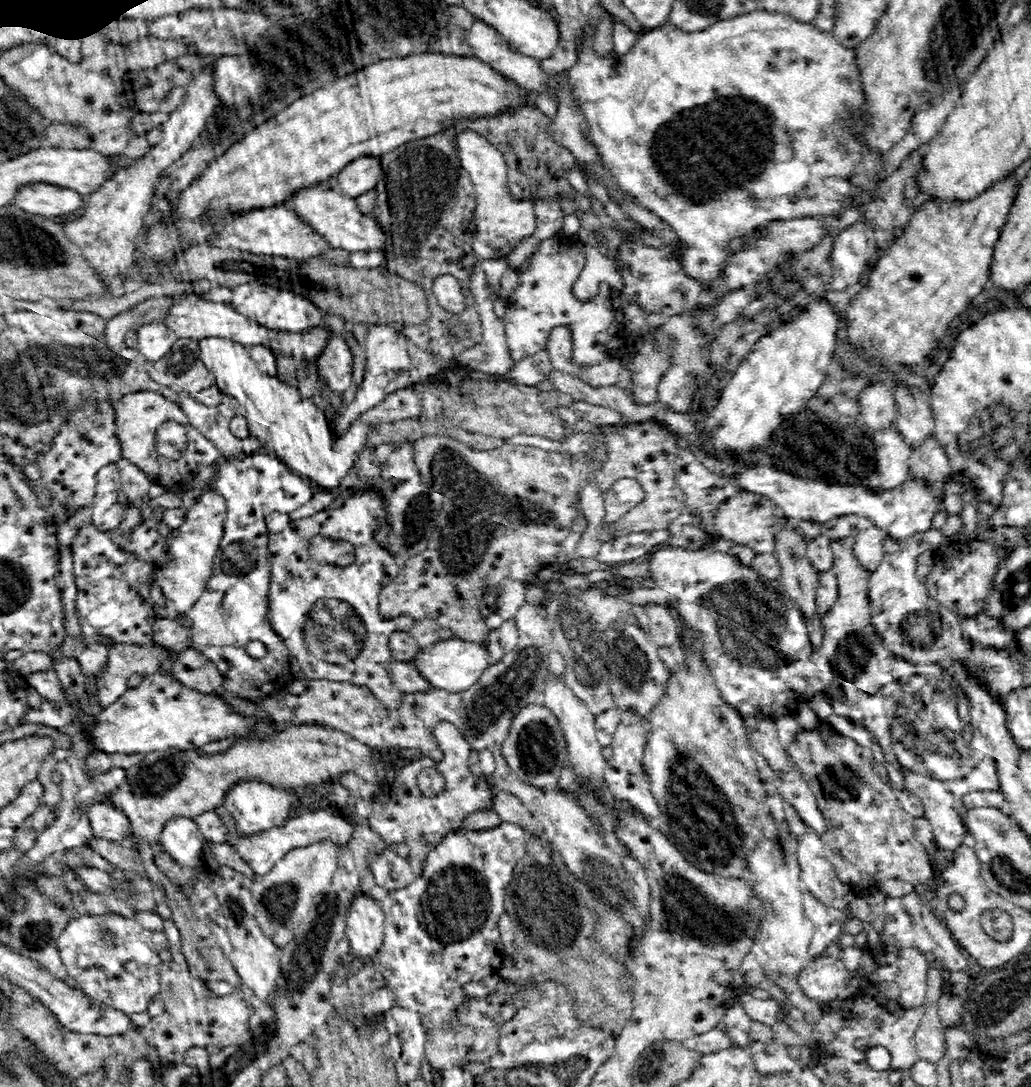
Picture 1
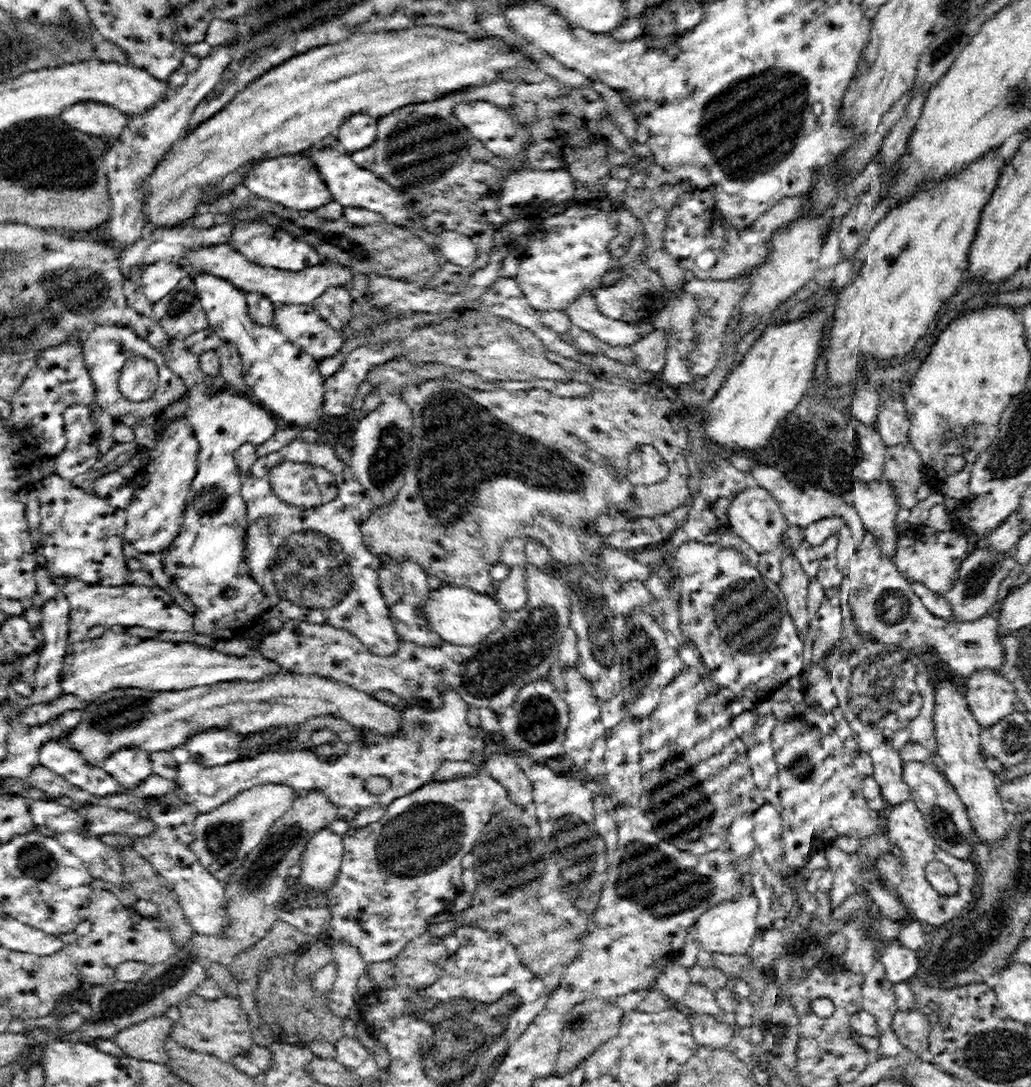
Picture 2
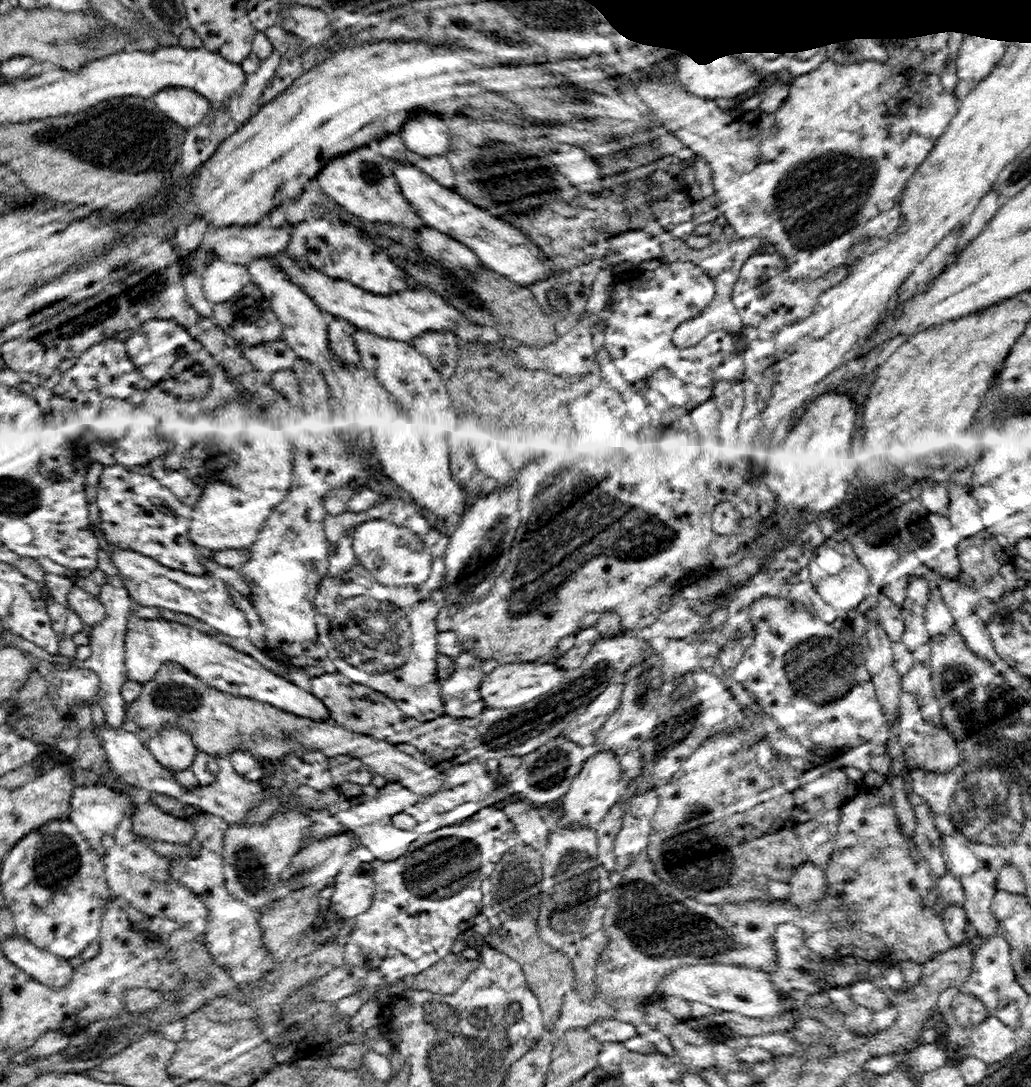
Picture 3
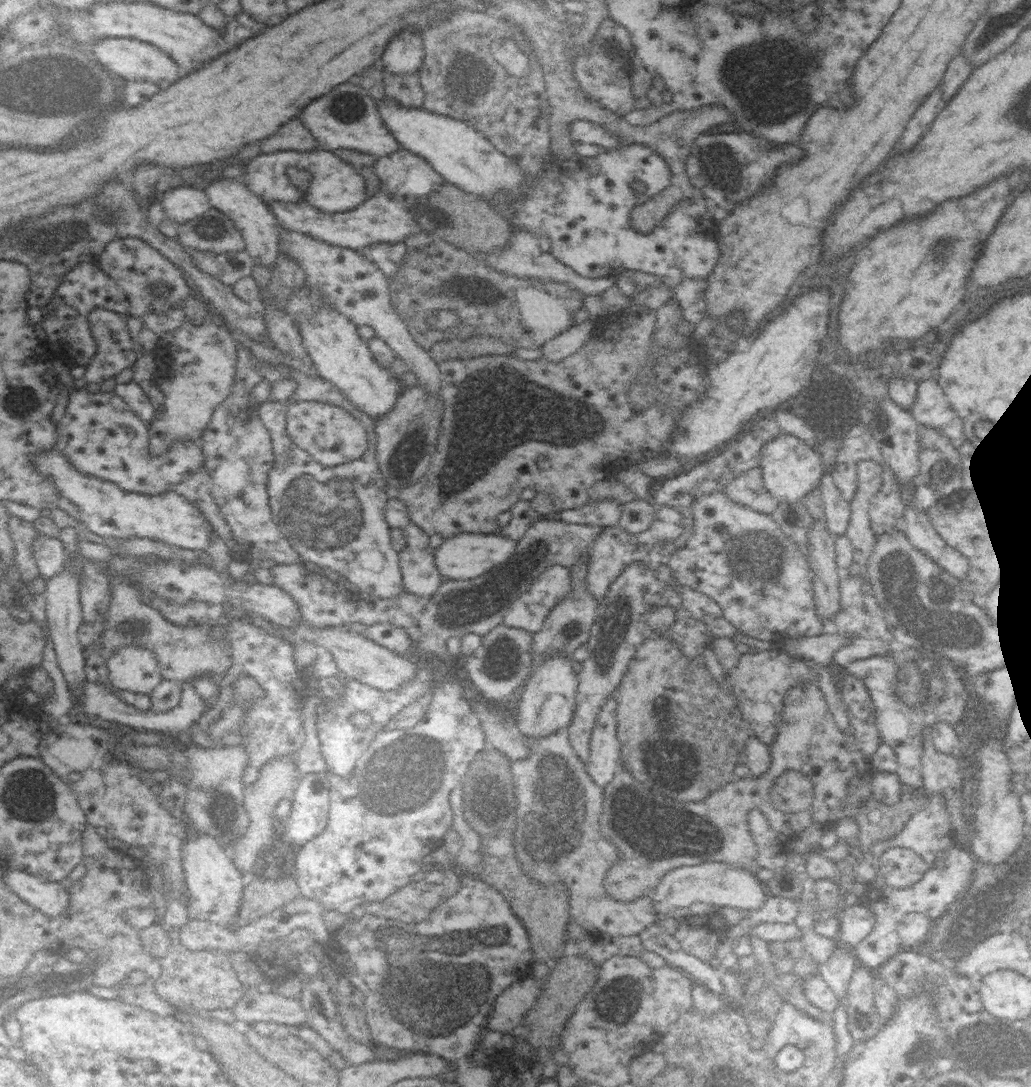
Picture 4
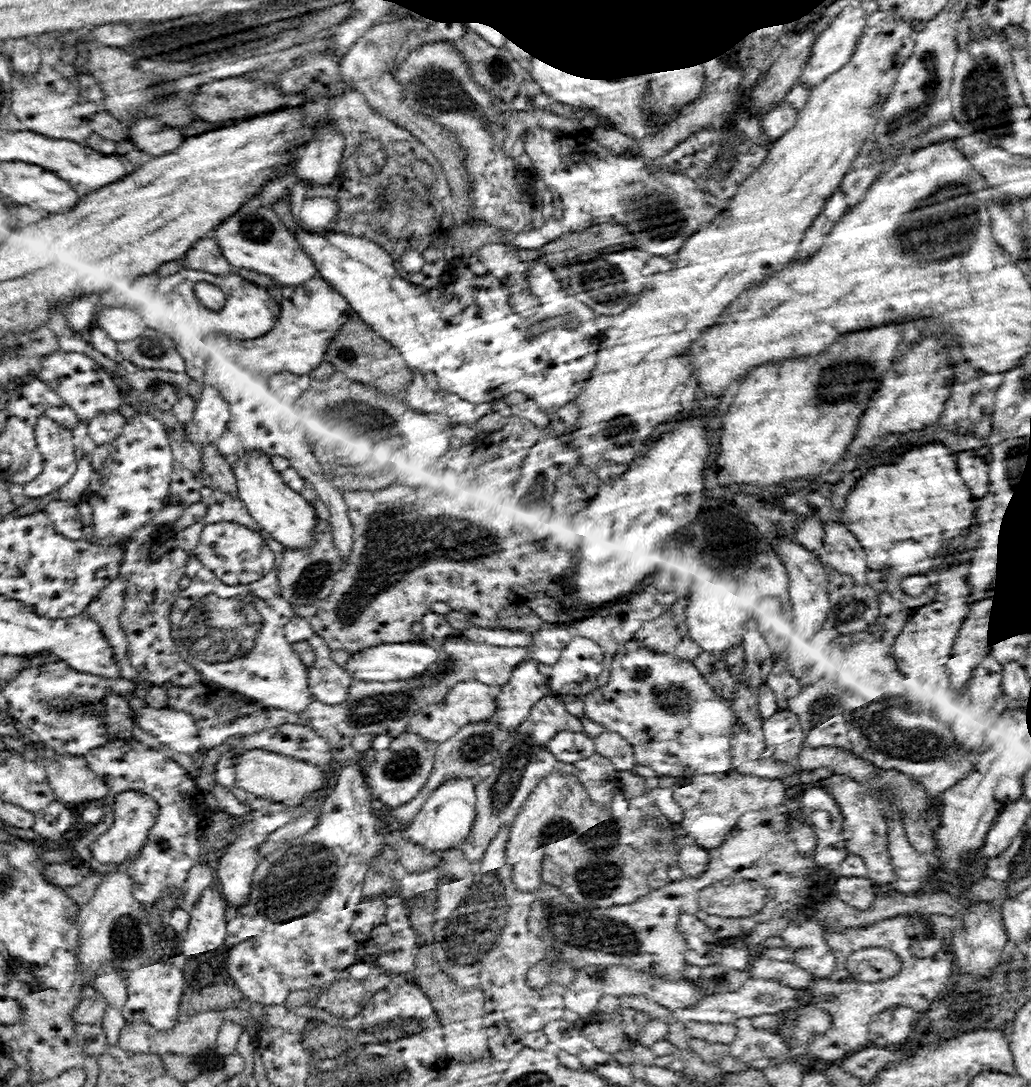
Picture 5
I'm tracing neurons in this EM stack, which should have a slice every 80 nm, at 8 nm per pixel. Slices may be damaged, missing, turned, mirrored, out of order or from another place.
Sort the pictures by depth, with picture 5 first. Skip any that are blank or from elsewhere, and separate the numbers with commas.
5, 4, 3, 2, 1

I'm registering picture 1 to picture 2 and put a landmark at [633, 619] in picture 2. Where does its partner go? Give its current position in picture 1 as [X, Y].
[623, 640]

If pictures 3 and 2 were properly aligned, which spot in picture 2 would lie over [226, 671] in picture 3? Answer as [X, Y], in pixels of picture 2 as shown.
[175, 669]

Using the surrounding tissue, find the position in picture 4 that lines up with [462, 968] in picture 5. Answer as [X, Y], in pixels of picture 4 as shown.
[542, 875]

